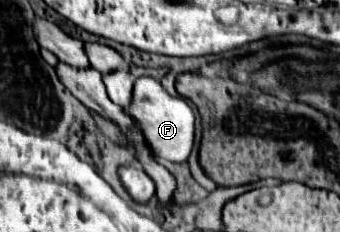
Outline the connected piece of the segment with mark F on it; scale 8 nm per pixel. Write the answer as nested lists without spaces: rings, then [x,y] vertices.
[[[138,77],[134,83],[132,105],[124,111],[134,119],[138,119],[138,125],[146,137],[146,143],[154,149],[156,157],[162,157],[174,163],[188,161],[194,147],[196,115],[184,97],[170,95],[154,77]]]

